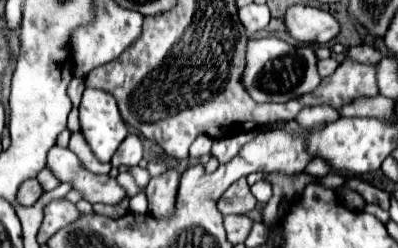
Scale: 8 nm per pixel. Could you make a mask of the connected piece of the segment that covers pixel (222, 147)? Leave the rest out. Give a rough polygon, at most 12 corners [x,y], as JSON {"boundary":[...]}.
{"boundary":[[257,131],[213,141],[211,155],[219,163],[231,161]]}

